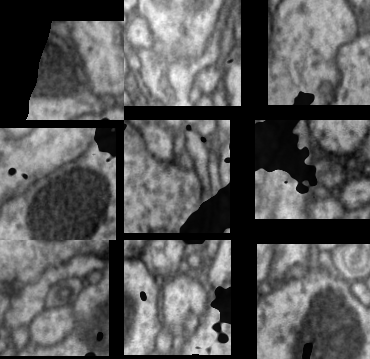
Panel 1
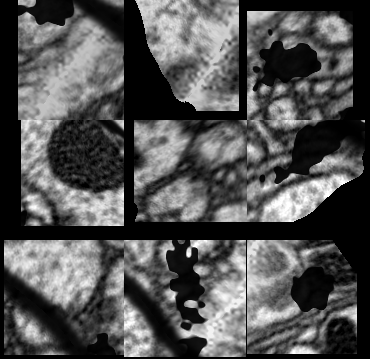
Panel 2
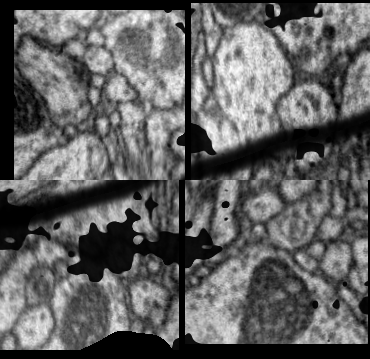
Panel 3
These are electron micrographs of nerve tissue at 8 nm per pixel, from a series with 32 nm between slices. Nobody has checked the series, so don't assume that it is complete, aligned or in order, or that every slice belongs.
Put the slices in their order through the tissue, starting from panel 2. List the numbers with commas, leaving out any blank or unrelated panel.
2, 1, 3

